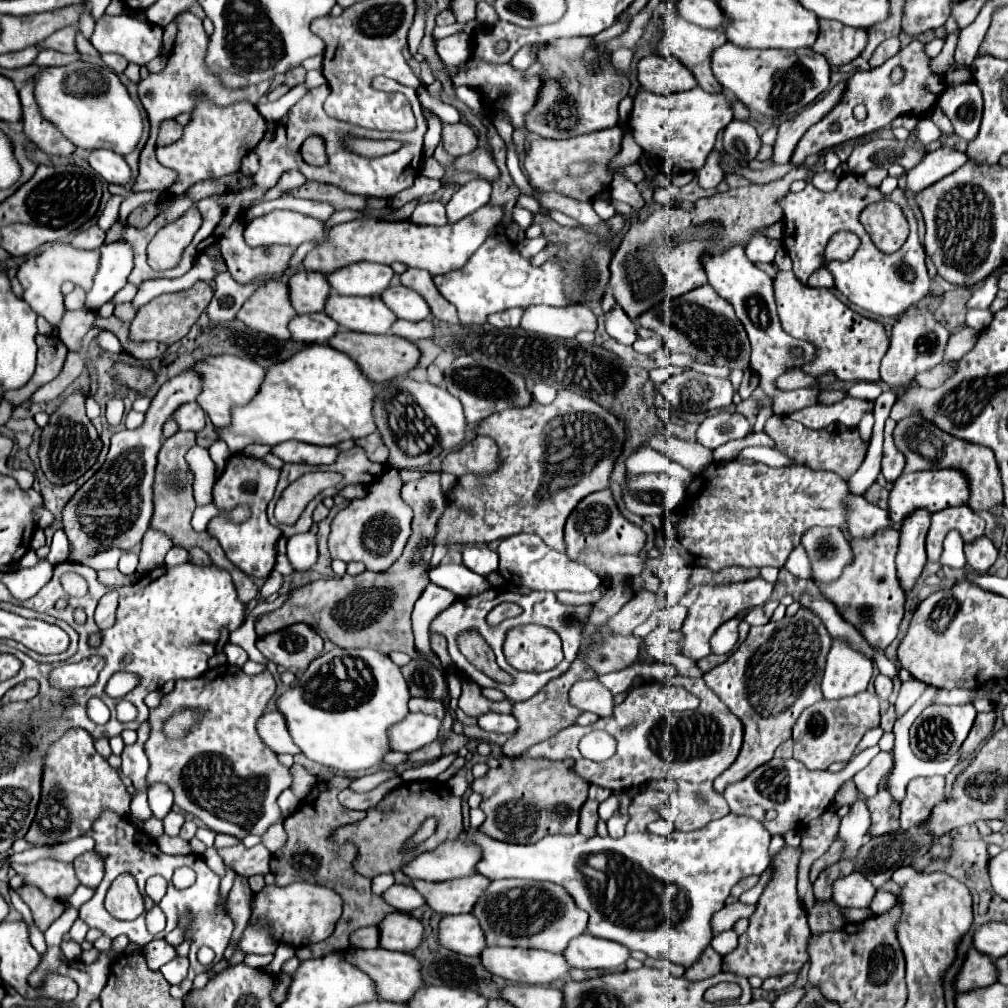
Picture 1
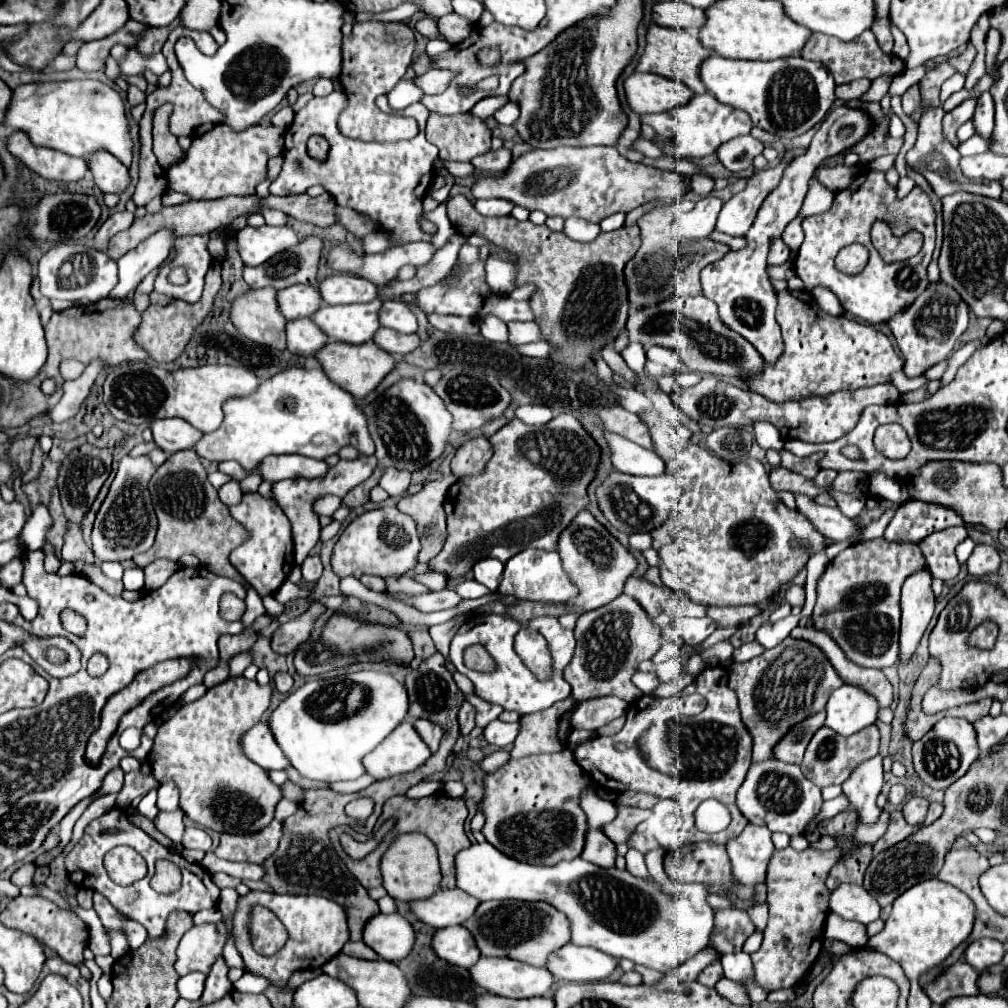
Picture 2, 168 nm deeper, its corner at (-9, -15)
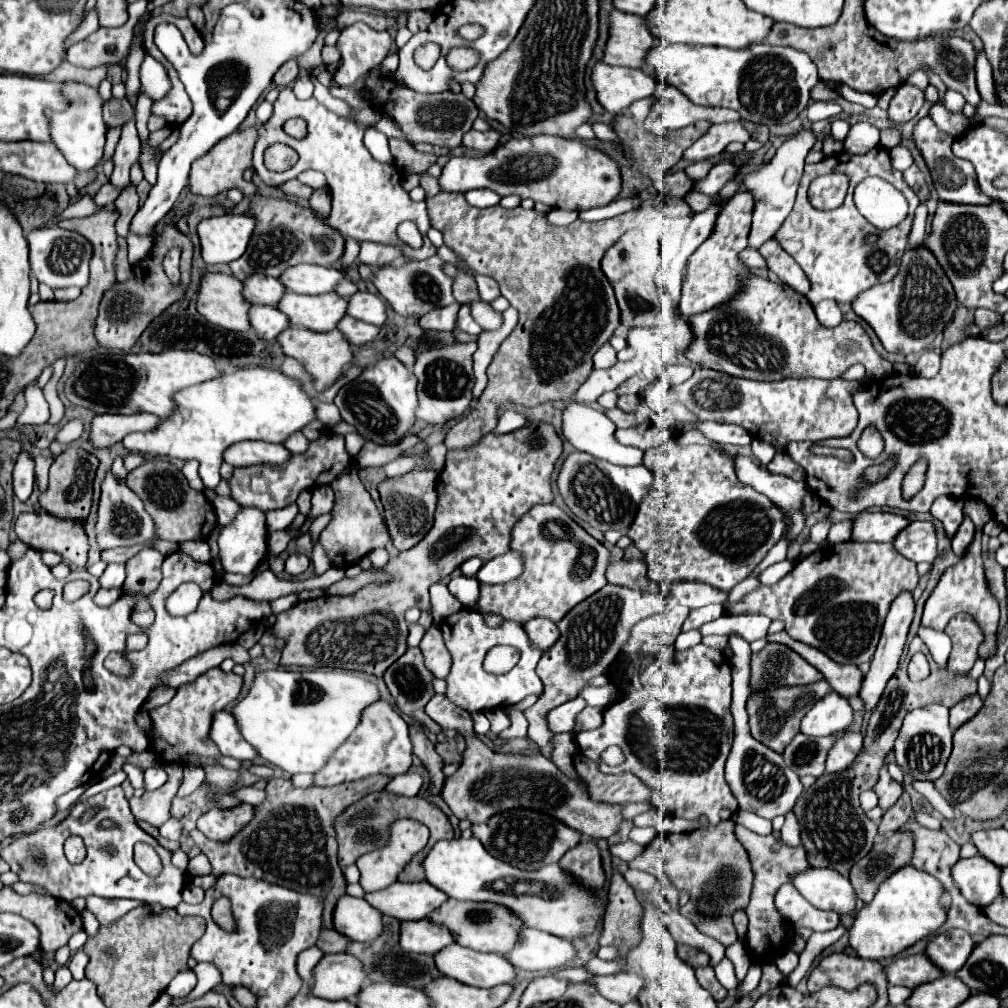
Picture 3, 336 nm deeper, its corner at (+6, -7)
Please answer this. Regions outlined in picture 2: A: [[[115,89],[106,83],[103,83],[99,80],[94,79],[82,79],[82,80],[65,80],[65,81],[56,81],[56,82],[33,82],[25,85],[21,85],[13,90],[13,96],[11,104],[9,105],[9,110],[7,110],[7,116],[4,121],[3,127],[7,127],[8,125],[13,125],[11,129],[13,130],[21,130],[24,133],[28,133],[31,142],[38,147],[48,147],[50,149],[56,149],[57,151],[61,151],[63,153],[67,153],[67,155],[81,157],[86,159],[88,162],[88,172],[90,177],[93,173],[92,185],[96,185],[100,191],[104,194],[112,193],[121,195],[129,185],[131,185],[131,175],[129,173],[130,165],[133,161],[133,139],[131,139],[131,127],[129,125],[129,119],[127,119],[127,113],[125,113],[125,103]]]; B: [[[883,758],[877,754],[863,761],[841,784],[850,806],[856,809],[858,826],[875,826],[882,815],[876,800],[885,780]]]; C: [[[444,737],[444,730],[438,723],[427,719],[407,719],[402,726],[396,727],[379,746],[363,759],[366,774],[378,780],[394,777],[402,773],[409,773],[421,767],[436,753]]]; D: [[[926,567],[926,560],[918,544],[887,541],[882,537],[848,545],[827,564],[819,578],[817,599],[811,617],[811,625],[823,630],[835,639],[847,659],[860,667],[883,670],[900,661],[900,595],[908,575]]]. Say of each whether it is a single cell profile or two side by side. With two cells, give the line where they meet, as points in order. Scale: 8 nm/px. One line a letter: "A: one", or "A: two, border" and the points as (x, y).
A: two, border (87, 160), (92, 153), (101, 149), (111, 152), (127, 168)
B: one
C: two, border (413, 721), (414, 729), (432, 752)
D: one

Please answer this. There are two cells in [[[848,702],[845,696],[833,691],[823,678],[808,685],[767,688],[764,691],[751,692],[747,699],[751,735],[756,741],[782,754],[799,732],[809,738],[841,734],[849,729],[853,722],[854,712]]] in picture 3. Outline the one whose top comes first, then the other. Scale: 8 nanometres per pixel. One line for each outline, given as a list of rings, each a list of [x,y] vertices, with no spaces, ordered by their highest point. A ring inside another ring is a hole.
[[[822,678],[821,681],[808,685],[767,688],[764,691],[751,692],[747,699],[747,712],[752,737],[776,753],[782,754],[790,741],[798,735],[801,720],[809,708],[830,691],[833,691],[832,687]]]
[[[830,691],[806,712],[801,720],[800,734],[823,738],[849,729],[854,712],[848,702],[845,696]]]

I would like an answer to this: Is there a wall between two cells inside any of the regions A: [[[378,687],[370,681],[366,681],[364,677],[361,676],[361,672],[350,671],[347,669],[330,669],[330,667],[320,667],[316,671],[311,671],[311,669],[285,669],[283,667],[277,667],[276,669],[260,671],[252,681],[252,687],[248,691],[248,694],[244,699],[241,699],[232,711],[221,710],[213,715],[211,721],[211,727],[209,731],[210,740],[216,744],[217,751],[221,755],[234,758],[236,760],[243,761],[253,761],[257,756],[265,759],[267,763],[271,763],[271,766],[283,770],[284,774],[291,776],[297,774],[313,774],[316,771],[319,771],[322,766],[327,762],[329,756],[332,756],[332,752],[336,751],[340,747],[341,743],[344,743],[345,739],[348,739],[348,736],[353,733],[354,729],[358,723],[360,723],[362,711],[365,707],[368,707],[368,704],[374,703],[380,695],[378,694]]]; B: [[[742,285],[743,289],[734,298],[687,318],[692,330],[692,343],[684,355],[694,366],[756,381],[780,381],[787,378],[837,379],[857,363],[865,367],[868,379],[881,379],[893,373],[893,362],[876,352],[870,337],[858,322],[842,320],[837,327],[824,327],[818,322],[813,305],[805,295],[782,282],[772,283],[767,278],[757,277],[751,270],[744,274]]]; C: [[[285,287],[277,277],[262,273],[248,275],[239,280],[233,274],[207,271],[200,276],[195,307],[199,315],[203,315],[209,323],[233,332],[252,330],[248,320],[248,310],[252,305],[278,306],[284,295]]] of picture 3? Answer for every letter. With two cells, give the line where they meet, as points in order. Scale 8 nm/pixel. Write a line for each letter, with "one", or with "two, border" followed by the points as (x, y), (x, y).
A: two, border (231, 711), (241, 736), (257, 755)
B: one
C: two, border (242, 280), (240, 294), (251, 305)

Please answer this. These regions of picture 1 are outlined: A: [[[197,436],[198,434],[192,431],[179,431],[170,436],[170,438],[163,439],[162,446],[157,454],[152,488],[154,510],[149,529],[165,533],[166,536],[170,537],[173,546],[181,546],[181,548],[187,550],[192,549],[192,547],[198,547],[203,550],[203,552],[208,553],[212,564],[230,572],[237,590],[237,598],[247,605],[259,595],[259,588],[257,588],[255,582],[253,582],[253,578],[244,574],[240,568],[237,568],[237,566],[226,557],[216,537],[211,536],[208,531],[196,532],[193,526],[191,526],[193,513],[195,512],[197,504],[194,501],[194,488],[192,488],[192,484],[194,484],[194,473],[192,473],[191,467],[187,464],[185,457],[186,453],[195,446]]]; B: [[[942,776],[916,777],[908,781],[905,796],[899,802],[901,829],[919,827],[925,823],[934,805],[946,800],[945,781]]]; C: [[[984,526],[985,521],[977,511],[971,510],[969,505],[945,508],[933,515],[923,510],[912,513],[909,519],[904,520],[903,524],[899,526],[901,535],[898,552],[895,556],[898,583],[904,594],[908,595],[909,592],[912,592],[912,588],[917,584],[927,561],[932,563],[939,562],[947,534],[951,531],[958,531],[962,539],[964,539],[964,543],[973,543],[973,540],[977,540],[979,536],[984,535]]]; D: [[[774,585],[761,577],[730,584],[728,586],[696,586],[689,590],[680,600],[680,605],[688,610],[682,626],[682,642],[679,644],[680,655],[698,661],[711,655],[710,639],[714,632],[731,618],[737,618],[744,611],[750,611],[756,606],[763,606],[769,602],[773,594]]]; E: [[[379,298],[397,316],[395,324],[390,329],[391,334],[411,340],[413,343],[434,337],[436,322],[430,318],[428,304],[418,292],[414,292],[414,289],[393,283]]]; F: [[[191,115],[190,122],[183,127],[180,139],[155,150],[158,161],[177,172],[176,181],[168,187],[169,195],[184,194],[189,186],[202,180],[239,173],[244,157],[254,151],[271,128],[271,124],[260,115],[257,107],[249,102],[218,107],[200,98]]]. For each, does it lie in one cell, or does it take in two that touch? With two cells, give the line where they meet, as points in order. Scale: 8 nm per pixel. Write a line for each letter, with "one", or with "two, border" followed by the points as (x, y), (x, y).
A: one
B: one
C: two, border (931, 515), (924, 539), (927, 560)
D: one
E: two, border (429, 318), (417, 321), (403, 318), (397, 319)
F: one

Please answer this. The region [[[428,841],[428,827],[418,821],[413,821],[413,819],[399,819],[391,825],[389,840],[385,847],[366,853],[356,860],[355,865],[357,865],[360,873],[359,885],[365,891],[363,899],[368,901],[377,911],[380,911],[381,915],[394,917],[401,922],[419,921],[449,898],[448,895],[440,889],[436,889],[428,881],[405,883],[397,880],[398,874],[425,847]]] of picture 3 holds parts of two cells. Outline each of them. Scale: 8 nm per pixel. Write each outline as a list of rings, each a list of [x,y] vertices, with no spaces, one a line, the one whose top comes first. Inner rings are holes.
[[[407,818],[396,820],[396,822],[391,825],[387,845],[381,847],[380,850],[366,853],[356,860],[355,865],[357,865],[360,873],[359,885],[365,892],[380,891],[380,889],[389,887],[397,881],[398,874],[401,873],[409,861],[425,847],[428,841],[429,829],[422,823]]]
[[[397,880],[380,891],[365,892],[363,895],[363,899],[381,915],[401,922],[424,919],[448,898],[428,881],[405,883]]]

